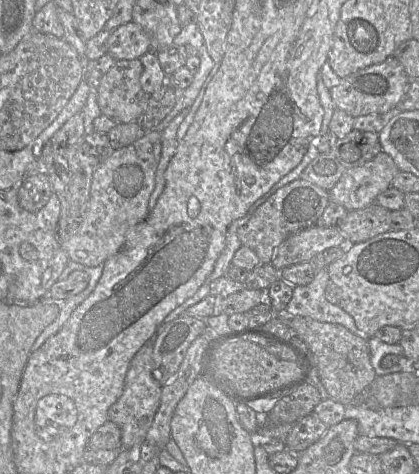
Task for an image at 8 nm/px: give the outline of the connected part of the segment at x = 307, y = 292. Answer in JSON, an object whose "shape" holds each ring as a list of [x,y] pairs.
{"shape":[[[324,268],[317,271],[309,284],[293,287],[292,297],[285,309],[286,313],[319,322],[339,324],[353,334],[365,338],[366,334],[357,328],[354,319],[339,305],[333,305],[325,298],[329,281],[329,273],[327,268]]]}

